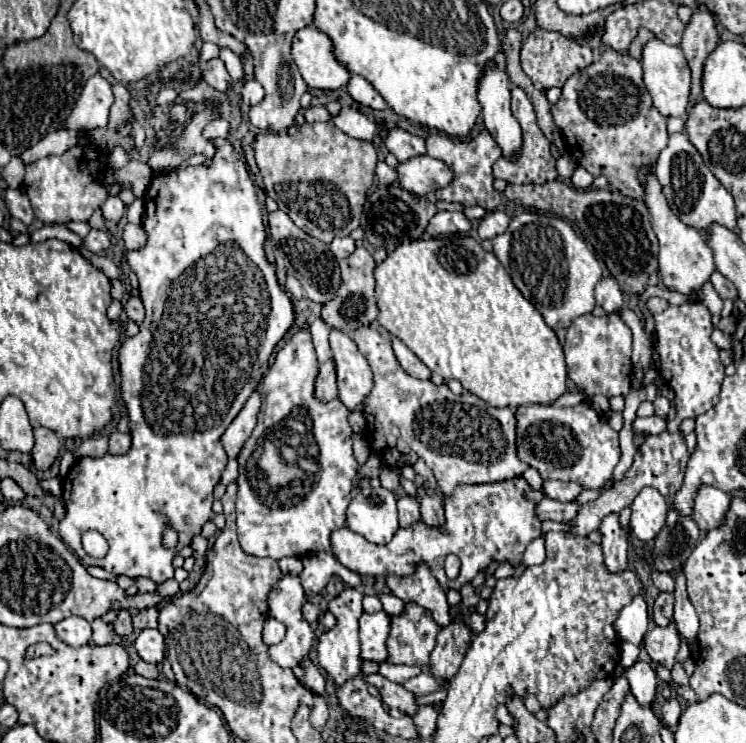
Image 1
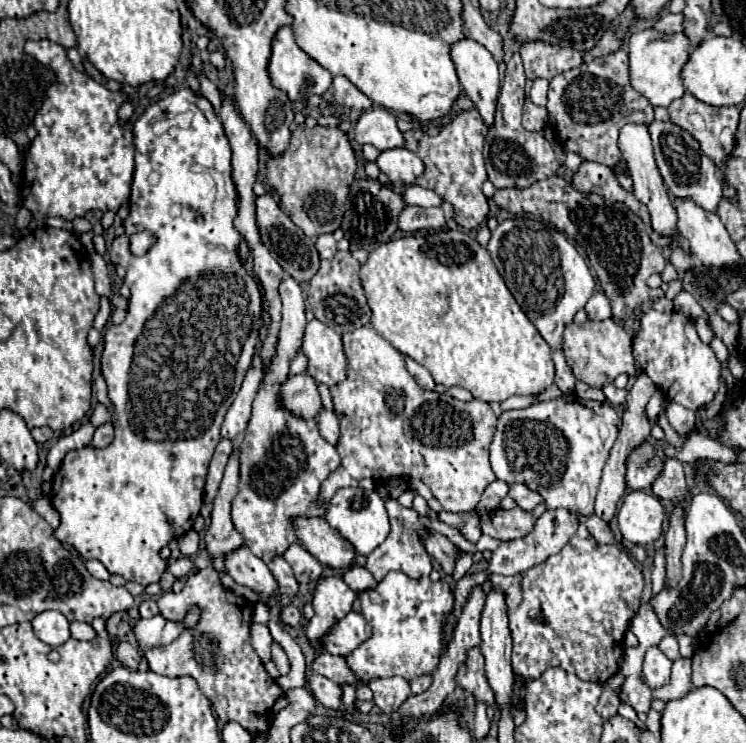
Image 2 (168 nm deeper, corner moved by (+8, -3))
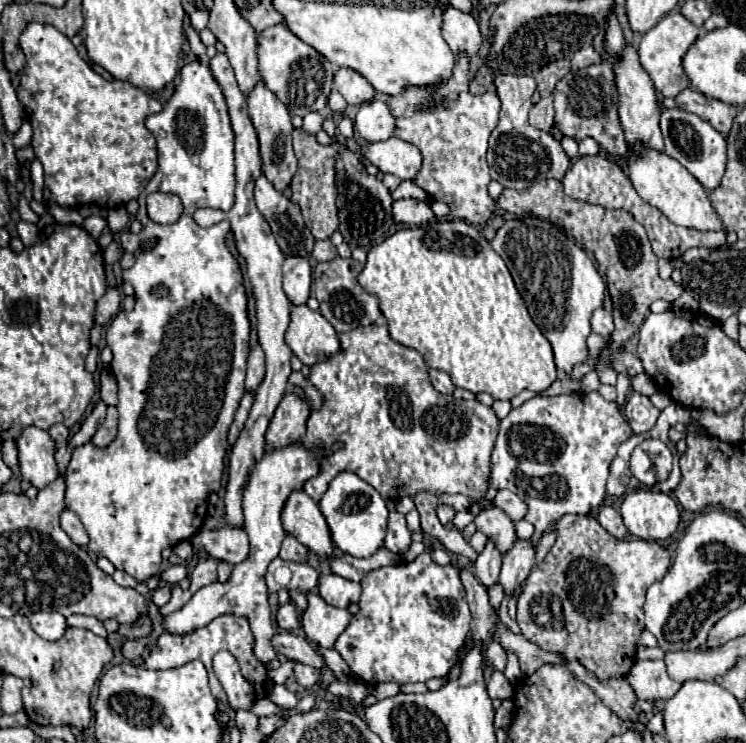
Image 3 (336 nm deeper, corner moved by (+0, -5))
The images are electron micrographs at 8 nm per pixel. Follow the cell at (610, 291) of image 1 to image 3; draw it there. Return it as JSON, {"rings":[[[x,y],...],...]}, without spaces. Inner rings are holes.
{"rings":[[[600,307],[600,309],[596,309],[592,313],[592,331],[598,333],[598,335],[602,335],[604,339],[608,339],[612,335],[614,323],[612,323],[612,313],[608,309]]]}

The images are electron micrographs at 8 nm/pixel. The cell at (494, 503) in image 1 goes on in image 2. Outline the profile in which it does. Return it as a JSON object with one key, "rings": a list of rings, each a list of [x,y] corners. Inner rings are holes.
{"rings":[[[314,517],[314,519],[296,519],[294,521],[294,529],[298,533],[300,543],[322,563],[334,569],[348,569],[352,565],[358,563],[358,553],[352,549],[352,543],[342,537],[342,533],[338,529],[332,529],[324,517]]]}

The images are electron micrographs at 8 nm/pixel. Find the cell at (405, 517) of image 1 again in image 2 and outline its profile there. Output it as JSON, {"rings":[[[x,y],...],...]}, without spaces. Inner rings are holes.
{"rings":[[[388,499],[388,501],[386,501],[386,509],[388,509],[388,517],[390,517],[392,529],[390,529],[386,541],[384,541],[382,545],[378,545],[378,547],[366,557],[364,567],[372,573],[372,577],[374,577],[376,581],[382,581],[390,571],[402,571],[402,573],[406,573],[408,577],[412,577],[412,579],[416,579],[416,581],[418,581],[420,577],[428,577],[428,575],[430,575],[432,581],[438,581],[440,574],[438,571],[432,570],[432,559],[428,557],[424,545],[422,545],[422,541],[420,541],[420,537],[418,537],[420,527],[424,527],[424,525],[428,523],[428,519],[426,519],[426,517],[420,517],[414,509],[402,509],[396,499]]]}

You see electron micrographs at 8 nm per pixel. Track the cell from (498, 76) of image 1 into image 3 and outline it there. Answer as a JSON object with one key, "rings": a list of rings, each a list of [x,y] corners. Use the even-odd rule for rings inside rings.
{"rings":[[[446,3],[446,7],[442,9],[442,37],[454,53],[468,51],[470,55],[476,55],[482,45],[474,15],[466,15],[450,3]]]}

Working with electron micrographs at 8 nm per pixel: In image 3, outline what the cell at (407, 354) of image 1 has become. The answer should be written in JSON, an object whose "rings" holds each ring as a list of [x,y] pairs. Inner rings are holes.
{"rings":[[[430,369],[430,381],[432,385],[436,387],[436,391],[444,393],[444,395],[452,395],[454,393],[454,383],[450,381],[450,375],[444,373],[444,371],[436,371],[436,369]]]}

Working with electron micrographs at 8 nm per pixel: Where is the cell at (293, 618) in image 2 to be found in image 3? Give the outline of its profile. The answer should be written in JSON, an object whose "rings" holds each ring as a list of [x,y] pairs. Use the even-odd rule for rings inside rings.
{"rings":[[[286,603],[278,609],[278,615],[276,615],[276,623],[280,629],[284,631],[296,631],[300,621],[298,621],[298,611],[294,607],[294,603]]]}

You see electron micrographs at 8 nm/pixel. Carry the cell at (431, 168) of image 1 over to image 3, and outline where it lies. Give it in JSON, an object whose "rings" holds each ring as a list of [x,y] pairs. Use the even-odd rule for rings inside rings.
{"rings":[[[396,137],[370,143],[364,155],[382,173],[392,173],[400,179],[412,179],[422,167],[420,151],[412,143],[406,143]]]}

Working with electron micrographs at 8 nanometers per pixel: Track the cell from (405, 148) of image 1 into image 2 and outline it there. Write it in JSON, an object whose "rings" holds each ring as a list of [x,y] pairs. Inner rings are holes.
{"rings":[[[388,109],[364,111],[352,131],[354,141],[372,143],[378,151],[406,147],[404,135],[396,127],[396,117]]]}

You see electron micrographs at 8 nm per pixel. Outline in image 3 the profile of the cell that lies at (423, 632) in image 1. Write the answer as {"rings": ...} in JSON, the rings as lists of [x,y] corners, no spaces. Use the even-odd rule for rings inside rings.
{"rings":[[[434,545],[426,547],[422,555],[418,555],[410,563],[380,567],[370,571],[362,579],[362,597],[358,601],[360,611],[352,615],[344,633],[336,639],[334,649],[348,663],[354,677],[374,687],[376,683],[426,683],[432,677],[446,677],[450,667],[454,665],[454,657],[458,649],[464,645],[468,627],[470,627],[470,611],[464,599],[464,585],[460,581],[458,565],[438,565],[430,551]]]}

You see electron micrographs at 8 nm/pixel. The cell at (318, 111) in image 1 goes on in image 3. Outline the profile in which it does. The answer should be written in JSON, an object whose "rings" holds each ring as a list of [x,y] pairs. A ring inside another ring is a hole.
{"rings":[[[320,131],[316,135],[320,145],[332,145],[332,143],[342,143],[344,149],[336,155],[336,189],[338,189],[338,197],[336,197],[336,207],[338,207],[338,231],[342,233],[344,241],[350,247],[360,247],[364,251],[368,251],[370,247],[374,247],[376,243],[382,243],[394,227],[392,221],[392,197],[390,191],[382,185],[382,181],[378,181],[374,175],[368,175],[364,163],[350,151],[346,149],[346,143],[342,137],[330,137],[324,131]]]}

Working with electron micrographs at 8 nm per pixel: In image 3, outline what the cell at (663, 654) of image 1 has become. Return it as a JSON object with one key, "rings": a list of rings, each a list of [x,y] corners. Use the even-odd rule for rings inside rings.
{"rings":[[[636,661],[626,675],[636,699],[650,703],[664,703],[678,689],[680,683],[668,679],[664,671],[664,661]]]}

